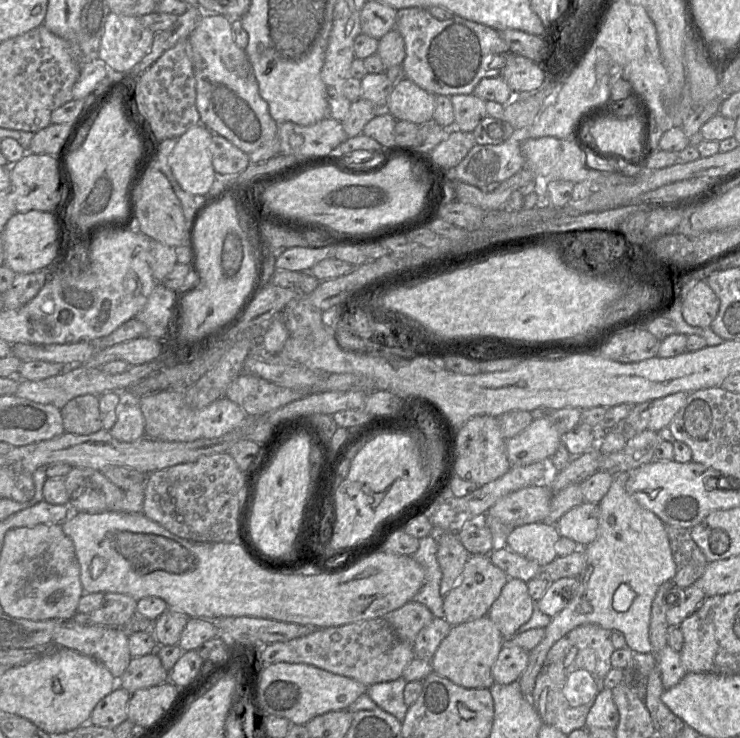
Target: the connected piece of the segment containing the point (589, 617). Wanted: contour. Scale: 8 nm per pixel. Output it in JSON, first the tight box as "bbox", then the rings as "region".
{"bbox":[519,474,676,697],"region":[[[628,474],[614,475],[612,484],[598,503],[598,532],[594,541],[581,546],[586,566],[579,576],[576,595],[544,628],[541,642],[529,651],[529,661],[519,678],[524,696],[530,697],[536,678],[550,648],[565,634],[582,624],[596,624],[621,631],[633,652],[650,653],[651,605],[659,586],[676,573],[666,525],[652,511],[642,507],[626,490]]]}

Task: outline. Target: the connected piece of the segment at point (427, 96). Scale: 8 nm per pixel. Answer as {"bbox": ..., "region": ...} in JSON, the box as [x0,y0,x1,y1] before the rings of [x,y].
{"bbox":[387,78,436,125],"region":[[[404,78],[390,93],[387,107],[397,121],[403,120],[422,125],[432,120],[436,100],[435,95]]]}

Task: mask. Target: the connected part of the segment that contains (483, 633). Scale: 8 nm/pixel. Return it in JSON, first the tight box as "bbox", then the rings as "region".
{"bbox":[432,616,503,688],"region":[[[488,616],[452,626],[442,640],[432,660],[433,672],[464,688],[491,688],[494,665],[502,647],[503,636]]]}

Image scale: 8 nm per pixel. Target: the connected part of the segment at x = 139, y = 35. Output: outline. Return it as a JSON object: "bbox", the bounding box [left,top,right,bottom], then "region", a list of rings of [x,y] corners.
{"bbox":[99,12,155,74],"region":[[[110,12],[105,22],[105,29],[100,42],[99,59],[104,61],[110,70],[125,74],[131,71],[149,53],[155,33],[146,28],[137,16],[123,16]]]}

